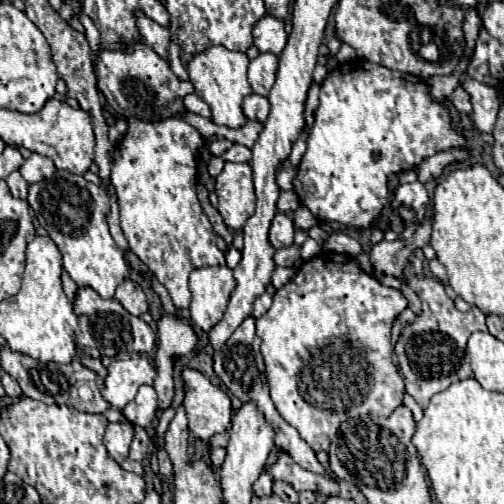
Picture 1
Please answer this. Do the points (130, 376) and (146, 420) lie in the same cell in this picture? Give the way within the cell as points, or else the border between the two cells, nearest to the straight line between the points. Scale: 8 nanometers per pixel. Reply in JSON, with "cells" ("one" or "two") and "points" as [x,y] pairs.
{"cells":"two","points":[[122,411],[122,409],[129,402],[131,402],[133,398],[135,398],[137,392],[139,391],[139,388],[142,385],[153,385]]}

